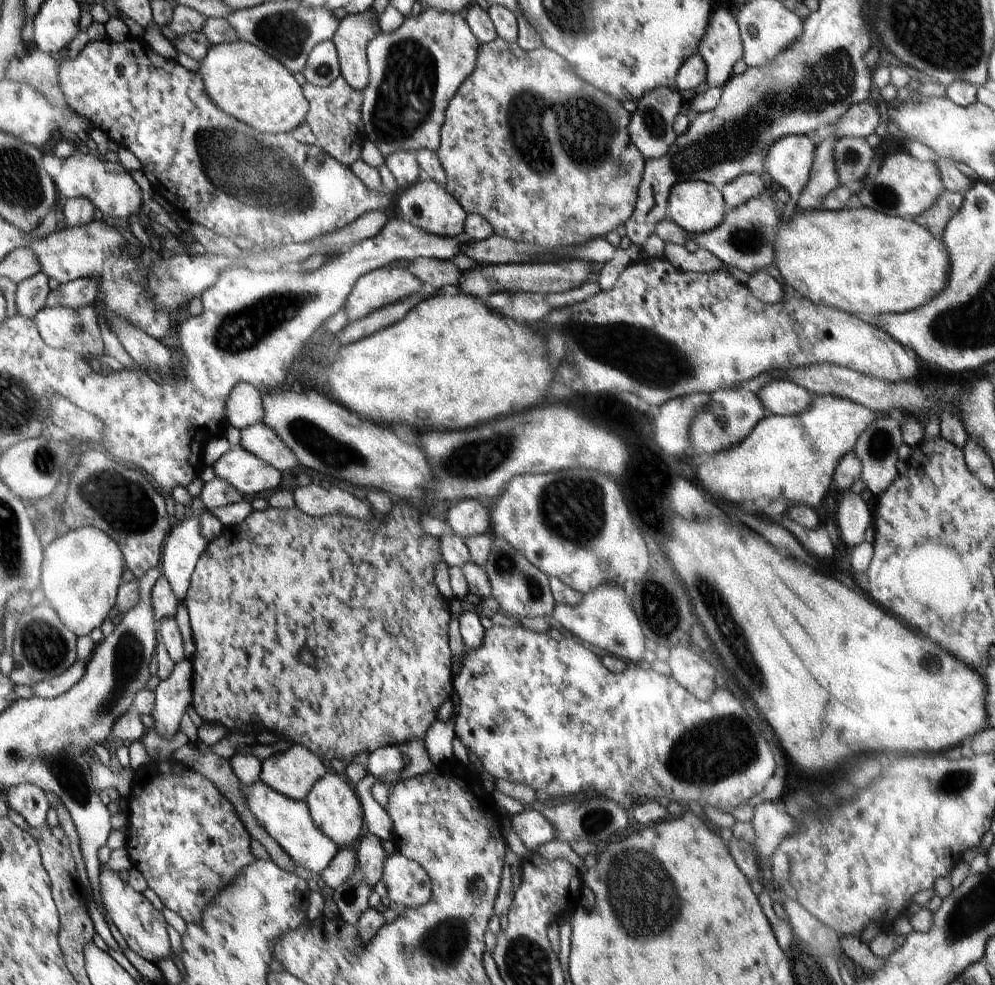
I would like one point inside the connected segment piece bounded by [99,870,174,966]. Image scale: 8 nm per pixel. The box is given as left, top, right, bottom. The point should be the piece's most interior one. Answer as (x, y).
(143, 927)

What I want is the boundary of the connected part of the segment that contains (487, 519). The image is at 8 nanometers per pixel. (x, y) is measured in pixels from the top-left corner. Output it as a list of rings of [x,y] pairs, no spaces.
[[[465,498],[448,508],[446,521],[454,533],[464,540],[468,537],[491,534],[491,514],[478,499]]]

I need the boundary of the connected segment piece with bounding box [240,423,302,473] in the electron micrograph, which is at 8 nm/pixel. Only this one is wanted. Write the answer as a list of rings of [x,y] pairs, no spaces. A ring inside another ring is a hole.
[[[264,423],[240,429],[240,445],[281,473],[292,468],[302,468],[293,451],[288,450],[278,435]]]

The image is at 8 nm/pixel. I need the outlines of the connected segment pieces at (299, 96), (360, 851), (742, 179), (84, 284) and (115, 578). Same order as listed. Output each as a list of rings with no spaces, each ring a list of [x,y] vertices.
[[[246,41],[212,45],[197,72],[218,108],[261,133],[291,134],[304,124],[309,102],[302,87],[278,59]]]
[[[363,831],[355,845],[357,866],[364,873],[366,882],[376,890],[383,875],[383,866],[387,853],[382,847],[381,840],[370,831]]]
[[[756,173],[741,174],[729,183],[720,185],[717,189],[724,197],[728,209],[743,205],[747,200],[766,192],[764,181]]]
[[[76,279],[60,287],[53,292],[55,304],[77,309],[88,305],[94,305],[97,298],[98,283],[94,279]]]
[[[94,527],[69,529],[43,548],[39,588],[66,628],[78,637],[88,635],[94,628],[101,626],[102,622],[108,618],[110,609],[117,604],[117,590],[123,583],[121,578],[124,569],[122,553],[118,545],[107,534]]]

